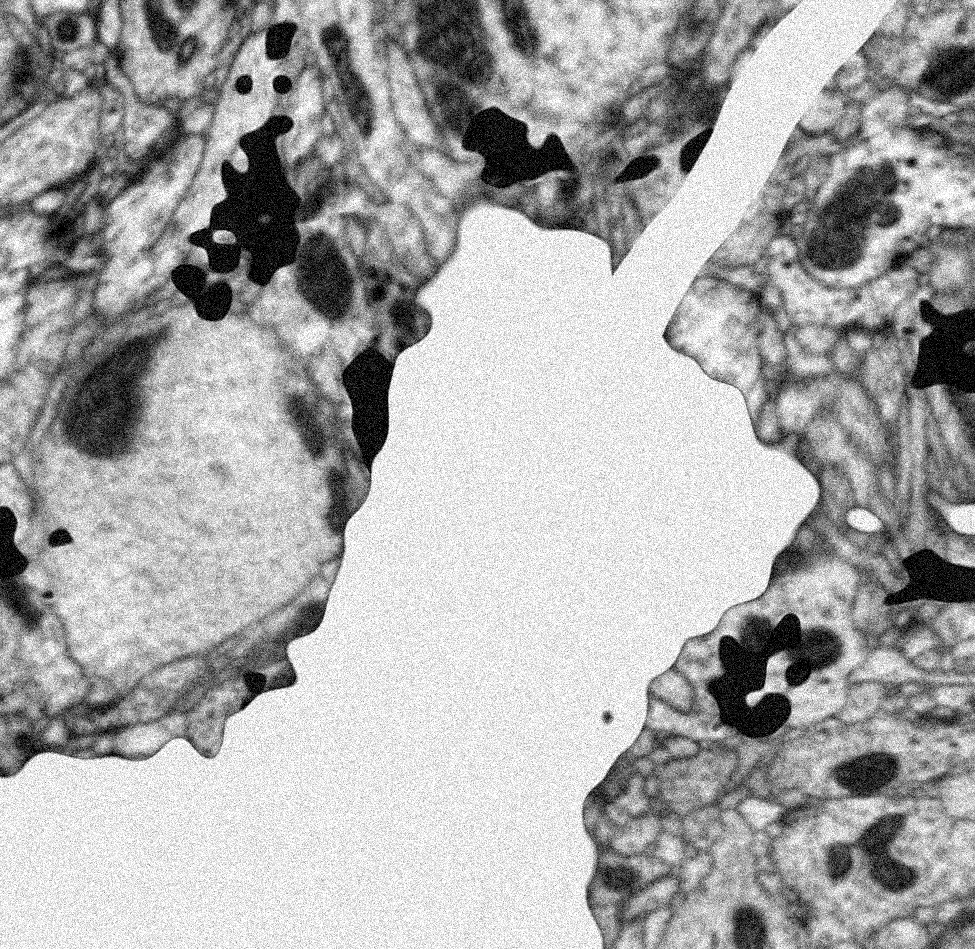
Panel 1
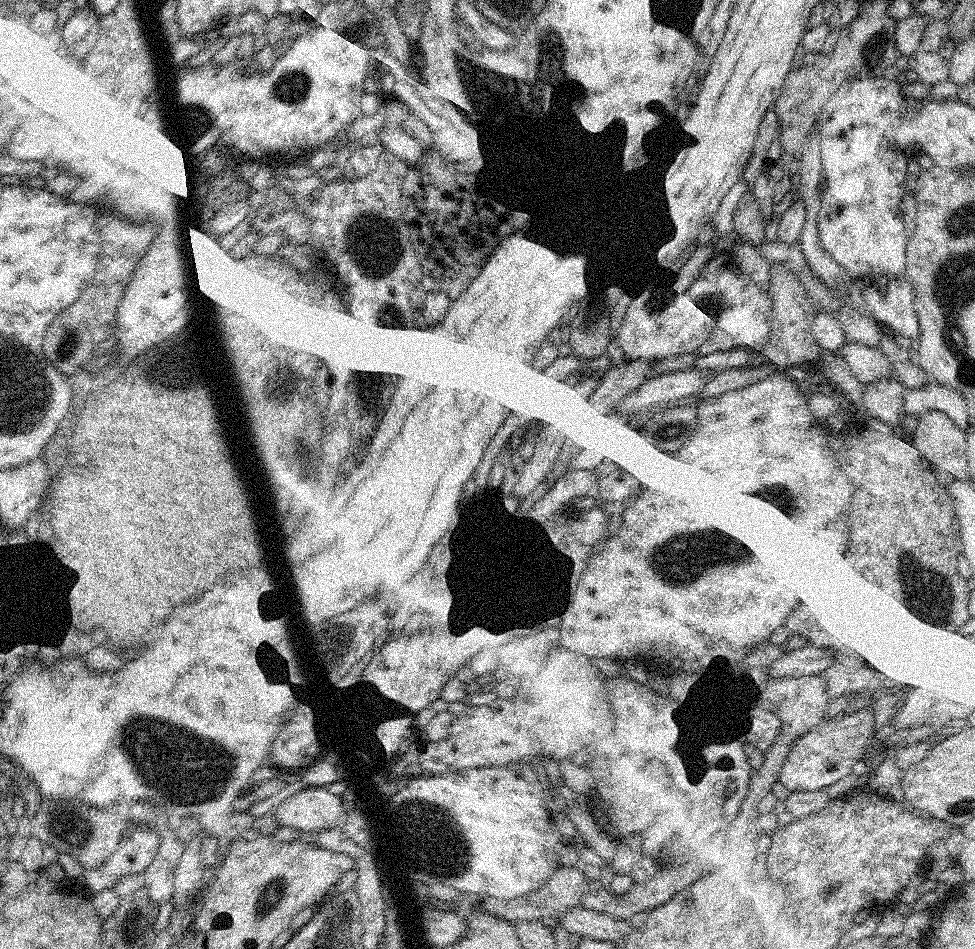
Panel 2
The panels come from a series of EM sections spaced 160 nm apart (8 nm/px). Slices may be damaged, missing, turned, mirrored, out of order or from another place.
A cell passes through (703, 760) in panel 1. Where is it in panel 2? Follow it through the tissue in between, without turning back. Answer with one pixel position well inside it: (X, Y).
(620, 808)

